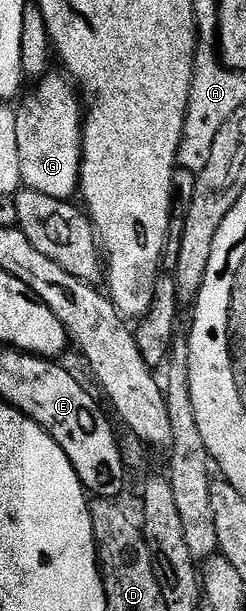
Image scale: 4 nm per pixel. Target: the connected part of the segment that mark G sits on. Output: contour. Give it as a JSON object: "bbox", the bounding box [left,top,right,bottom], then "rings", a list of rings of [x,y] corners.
{"bbox":[16,74,84,201],"rings":[[[57,74],[43,75],[33,84],[34,92],[21,100],[22,108],[19,106],[16,111],[16,145],[20,145],[23,184],[36,193],[70,201],[80,191],[84,107],[71,80],[65,74]]]}

